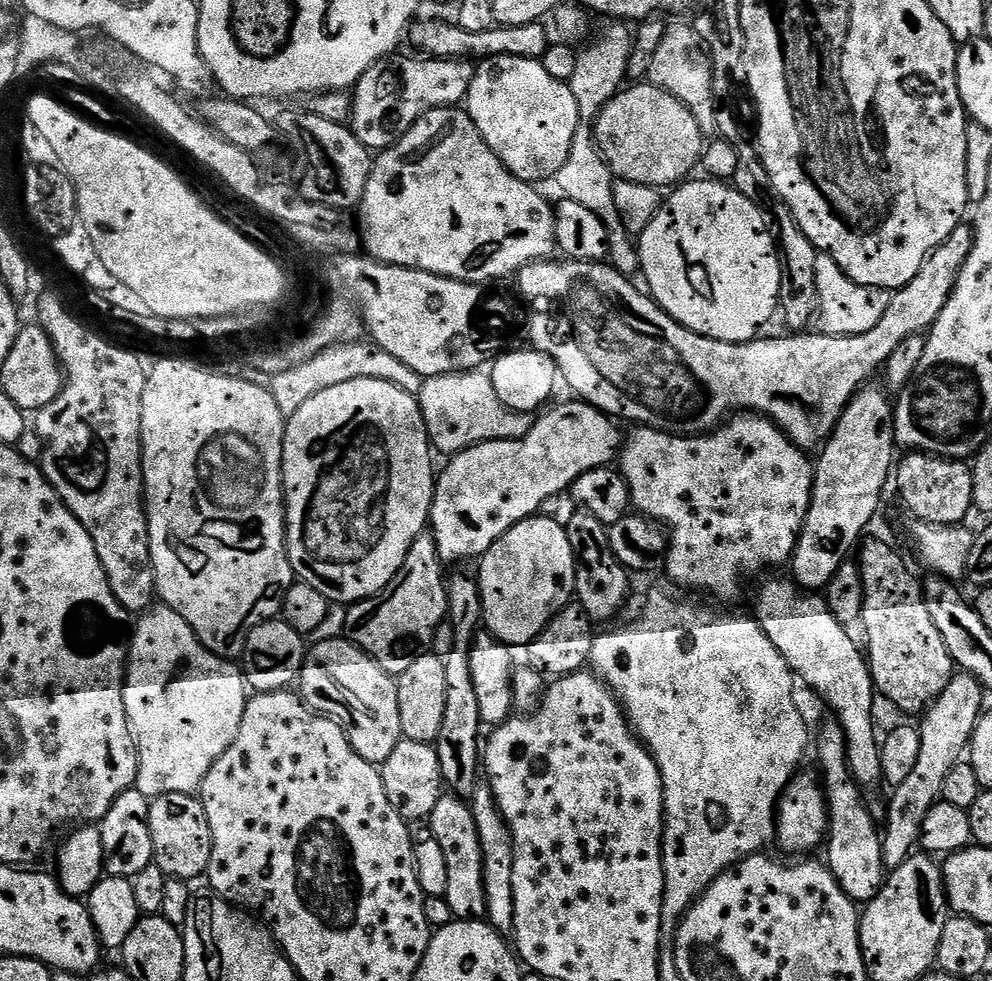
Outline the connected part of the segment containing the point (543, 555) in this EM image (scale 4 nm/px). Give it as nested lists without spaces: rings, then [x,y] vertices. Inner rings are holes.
[[[545,514],[528,517],[527,520],[518,522],[502,538],[498,538],[490,546],[490,550],[479,557],[480,572],[480,597],[484,611],[483,627],[491,632],[497,640],[509,646],[527,646],[556,616],[573,603],[576,595],[574,582],[574,550],[570,550],[568,529],[563,523],[551,520]]]

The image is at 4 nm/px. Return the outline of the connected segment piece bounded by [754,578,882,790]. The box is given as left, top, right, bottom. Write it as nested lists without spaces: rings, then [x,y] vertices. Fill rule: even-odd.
[[[765,579],[760,589],[756,592],[756,613],[754,619],[760,628],[774,642],[778,654],[786,658],[786,666],[790,666],[793,677],[801,685],[809,684],[818,695],[824,699],[824,704],[829,708],[831,715],[842,726],[848,743],[848,765],[857,784],[865,790],[871,790],[882,780],[882,754],[880,753],[881,741],[876,740],[876,720],[872,711],[876,708],[878,693],[872,683],[872,672],[868,668],[865,653],[852,641],[852,636],[847,627],[841,624],[838,618],[828,610],[827,599],[820,594],[805,594],[798,590],[791,579],[768,580]]]

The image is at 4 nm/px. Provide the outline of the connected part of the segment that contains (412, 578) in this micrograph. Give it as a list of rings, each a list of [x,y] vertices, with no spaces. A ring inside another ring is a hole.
[[[425,530],[418,538],[414,538],[398,574],[394,574],[392,581],[377,596],[372,596],[369,600],[359,600],[347,609],[343,635],[393,678],[402,675],[414,663],[414,658],[425,655],[431,649],[428,647],[436,636],[436,627],[445,623],[448,615],[448,590],[445,573],[440,573],[440,568],[442,569],[442,561],[436,553],[436,543],[431,531]]]

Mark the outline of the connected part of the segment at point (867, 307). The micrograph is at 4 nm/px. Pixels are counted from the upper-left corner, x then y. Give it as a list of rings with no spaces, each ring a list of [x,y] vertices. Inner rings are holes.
[[[820,254],[817,255],[814,262],[814,270],[816,271],[816,286],[818,288],[818,324],[821,324],[823,335],[825,336],[857,336],[858,334],[866,334],[870,330],[874,330],[874,326],[878,326],[878,322],[882,322],[882,318],[886,314],[886,310],[892,301],[892,292],[887,288],[875,288],[874,286],[862,286],[858,282],[854,282],[847,274],[845,274],[838,262],[834,262],[834,258]]]

